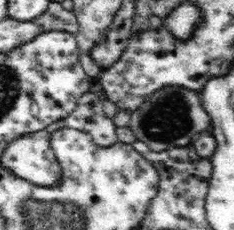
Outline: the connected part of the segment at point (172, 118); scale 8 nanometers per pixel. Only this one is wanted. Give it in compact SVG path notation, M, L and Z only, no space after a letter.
M177 86L162 87L156 93L148 95L147 101L130 113L128 127L138 141L153 151L171 148L190 147L193 140L202 133L209 132L211 117L202 106L201 94L178 89Z

